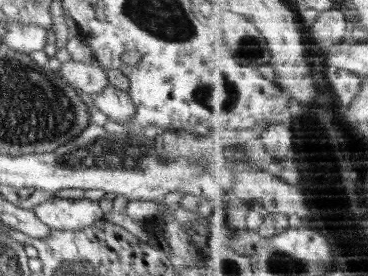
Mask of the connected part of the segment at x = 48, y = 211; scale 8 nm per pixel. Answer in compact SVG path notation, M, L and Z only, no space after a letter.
M54 197L33 207L35 216L52 230L77 231L103 218L99 201Z

